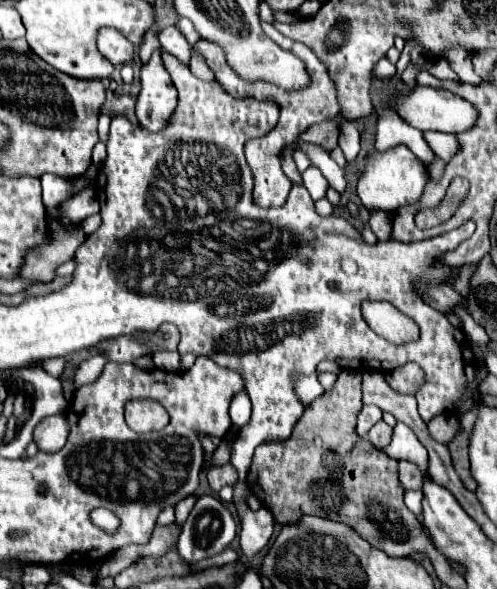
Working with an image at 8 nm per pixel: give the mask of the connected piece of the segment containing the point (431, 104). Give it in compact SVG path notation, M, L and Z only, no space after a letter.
M415 88L409 96L397 98L397 114L415 126L421 132L449 132L449 134L461 134L465 130L471 130L479 118L477 108L469 104L469 100L447 92L447 90L437 90L437 88Z

